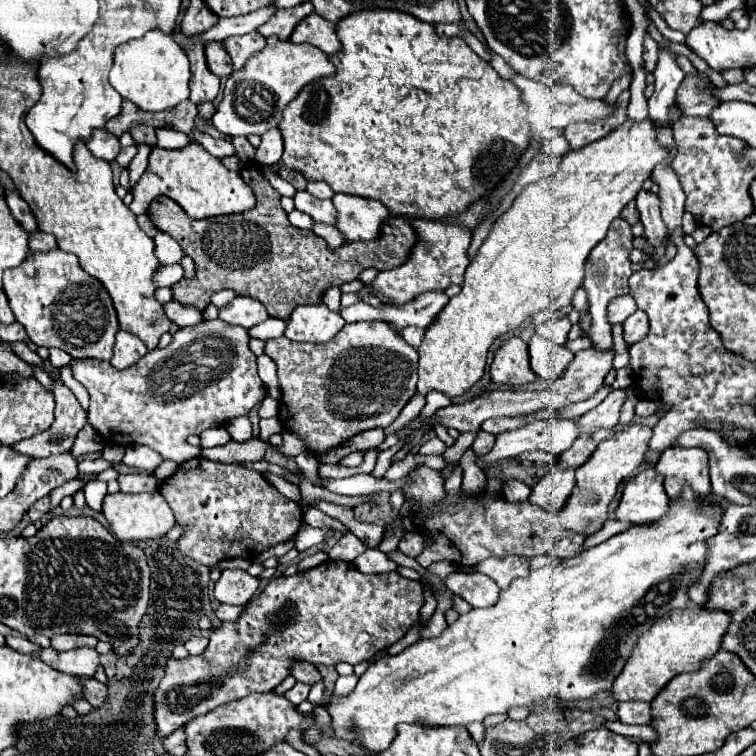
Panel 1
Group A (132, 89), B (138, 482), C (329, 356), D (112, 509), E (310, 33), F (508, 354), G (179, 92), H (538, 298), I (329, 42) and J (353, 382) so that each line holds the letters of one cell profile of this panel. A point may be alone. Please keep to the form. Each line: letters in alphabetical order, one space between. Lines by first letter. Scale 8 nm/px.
A G
B
C J
D
E I
F
H

